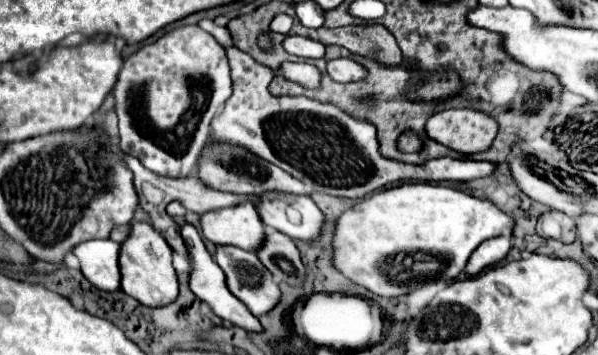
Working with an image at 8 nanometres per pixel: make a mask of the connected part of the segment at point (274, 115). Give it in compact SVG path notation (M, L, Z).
M227 48L233 94L223 112L213 120L213 140L241 144L259 158L283 168L293 178L303 180L321 194L361 198L395 182L443 182L473 180L491 176L495 164L469 158L437 158L425 164L405 164L385 158L379 152L377 128L367 120L357 120L333 102L305 96L271 96L267 86L275 72L239 48Z

